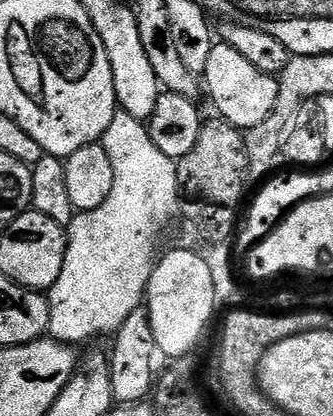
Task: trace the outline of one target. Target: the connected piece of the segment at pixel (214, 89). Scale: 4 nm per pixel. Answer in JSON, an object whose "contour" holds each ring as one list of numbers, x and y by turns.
{"contour":[[223,42,213,43,206,70,202,73,202,84,208,88,208,96,217,108,219,119,230,122,234,127,247,130,266,122,274,102,278,98,279,79,270,73,258,70,249,59]]}

